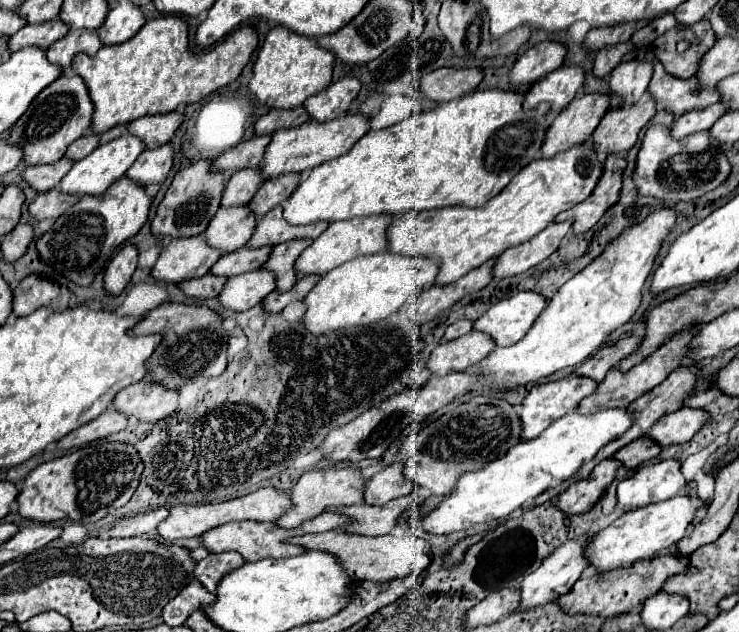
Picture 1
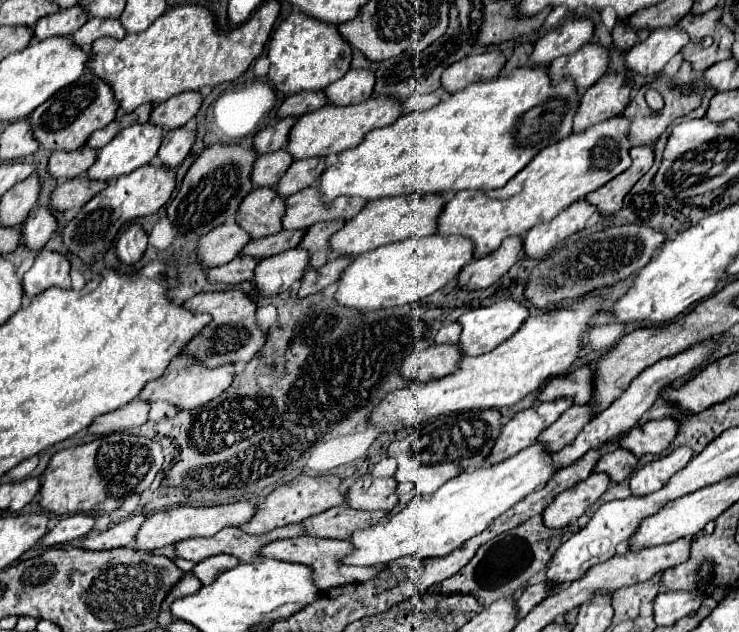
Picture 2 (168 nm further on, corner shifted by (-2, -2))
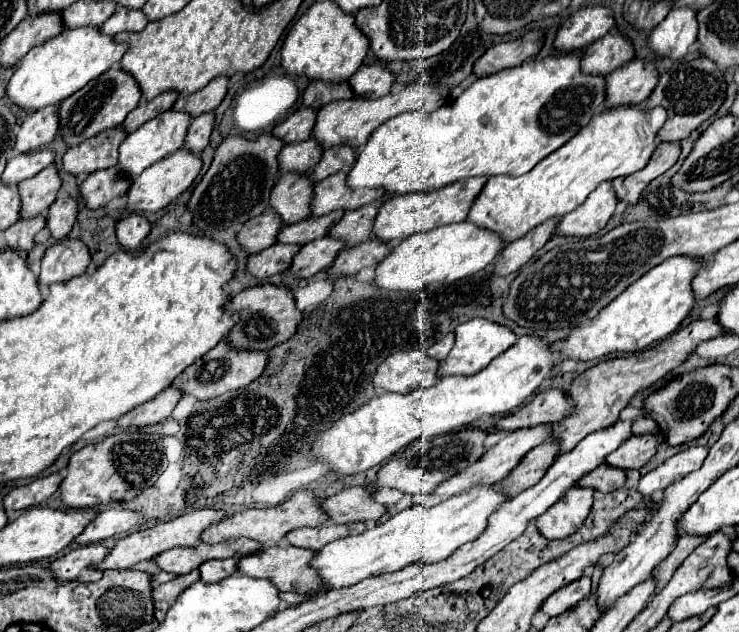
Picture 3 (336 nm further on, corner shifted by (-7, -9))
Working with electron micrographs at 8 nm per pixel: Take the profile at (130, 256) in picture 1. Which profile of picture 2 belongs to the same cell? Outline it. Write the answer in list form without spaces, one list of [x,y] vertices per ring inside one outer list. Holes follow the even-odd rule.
[[[139,223],[129,225],[117,239],[117,255],[123,263],[139,261],[145,247],[147,247],[147,233]]]

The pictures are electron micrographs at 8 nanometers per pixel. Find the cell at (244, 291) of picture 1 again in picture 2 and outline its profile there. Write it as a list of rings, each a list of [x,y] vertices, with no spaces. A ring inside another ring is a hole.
[[[287,249],[283,253],[263,259],[255,269],[255,281],[263,295],[277,295],[287,291],[295,281],[301,281],[309,255],[305,249]]]

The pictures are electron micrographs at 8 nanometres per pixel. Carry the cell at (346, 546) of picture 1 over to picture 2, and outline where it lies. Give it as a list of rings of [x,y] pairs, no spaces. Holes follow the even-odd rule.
[[[295,537],[295,539],[283,539],[283,541],[273,541],[265,545],[259,551],[259,557],[263,559],[279,559],[279,561],[289,561],[289,563],[301,563],[313,569],[313,581],[319,585],[321,591],[329,591],[331,587],[343,587],[347,583],[363,583],[367,579],[373,579],[379,575],[373,567],[351,567],[339,563],[339,557],[351,553],[351,543],[339,541],[339,539],[315,539],[315,537]]]

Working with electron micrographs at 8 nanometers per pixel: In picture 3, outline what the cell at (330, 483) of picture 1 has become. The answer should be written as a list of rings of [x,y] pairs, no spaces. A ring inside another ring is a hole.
[[[298,490],[294,492],[294,496],[278,506],[270,506],[270,508],[250,508],[250,510],[242,510],[236,512],[228,518],[224,518],[218,524],[212,524],[210,528],[206,528],[206,532],[202,534],[202,542],[214,544],[214,542],[224,542],[230,538],[246,538],[246,536],[256,536],[256,542],[266,544],[266,546],[274,546],[280,538],[284,538],[288,532],[302,528],[302,526],[320,526],[328,520],[326,512],[322,510],[320,502],[316,500],[312,490]]]

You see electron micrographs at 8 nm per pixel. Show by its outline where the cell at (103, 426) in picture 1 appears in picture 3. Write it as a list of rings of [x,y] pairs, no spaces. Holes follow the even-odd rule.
[[[166,388],[164,392],[160,392],[160,396],[152,398],[150,402],[140,404],[132,412],[120,416],[116,420],[116,424],[120,428],[128,428],[128,426],[142,428],[142,426],[150,426],[150,424],[160,424],[172,414],[172,410],[180,398],[182,398],[182,394],[176,392],[176,388]]]

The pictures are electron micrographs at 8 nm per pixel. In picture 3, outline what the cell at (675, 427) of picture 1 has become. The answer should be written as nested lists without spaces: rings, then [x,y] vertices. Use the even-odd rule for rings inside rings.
[[[642,434],[642,436],[630,436],[618,450],[614,450],[606,464],[618,466],[624,470],[640,468],[644,466],[658,450],[658,436],[654,434]]]

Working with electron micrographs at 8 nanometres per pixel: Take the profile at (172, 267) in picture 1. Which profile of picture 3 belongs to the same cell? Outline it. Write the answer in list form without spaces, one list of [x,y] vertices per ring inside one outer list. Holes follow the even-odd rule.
[[[264,212],[264,216],[248,220],[242,226],[242,230],[236,234],[236,240],[248,254],[258,254],[260,250],[276,242],[274,238],[278,230],[280,230],[280,218],[272,212]]]

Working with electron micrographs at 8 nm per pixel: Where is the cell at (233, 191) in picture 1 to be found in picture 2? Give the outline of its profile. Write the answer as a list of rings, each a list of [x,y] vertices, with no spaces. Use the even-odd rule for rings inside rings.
[[[285,149],[275,153],[259,155],[253,167],[253,187],[273,187],[283,177],[283,173],[291,167],[293,157]]]

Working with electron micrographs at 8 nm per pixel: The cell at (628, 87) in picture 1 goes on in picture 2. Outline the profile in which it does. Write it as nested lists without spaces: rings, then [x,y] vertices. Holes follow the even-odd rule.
[[[677,25],[653,29],[645,41],[635,45],[625,55],[627,69],[639,75],[657,75],[665,63],[675,57],[687,43],[687,33]]]

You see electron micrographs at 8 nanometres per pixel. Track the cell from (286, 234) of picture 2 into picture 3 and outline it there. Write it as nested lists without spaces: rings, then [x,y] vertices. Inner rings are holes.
[[[336,210],[336,212],[330,212],[326,216],[320,216],[320,218],[306,218],[298,224],[292,224],[292,226],[284,226],[278,236],[276,236],[276,242],[282,242],[282,244],[308,244],[312,240],[318,240],[322,236],[326,236],[330,232],[330,228],[342,218],[342,210]]]

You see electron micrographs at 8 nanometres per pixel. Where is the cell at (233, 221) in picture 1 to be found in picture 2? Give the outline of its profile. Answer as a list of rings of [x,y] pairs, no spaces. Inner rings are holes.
[[[273,187],[255,189],[245,197],[237,211],[237,223],[251,233],[253,239],[279,233],[285,213],[285,199]]]

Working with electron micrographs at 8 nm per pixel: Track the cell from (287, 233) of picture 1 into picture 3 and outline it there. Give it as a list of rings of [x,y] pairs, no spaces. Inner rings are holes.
[[[338,172],[314,186],[310,210],[314,218],[320,218],[334,210],[358,210],[382,196],[384,192],[376,192],[376,188],[364,188],[360,192],[346,188],[344,172]]]

